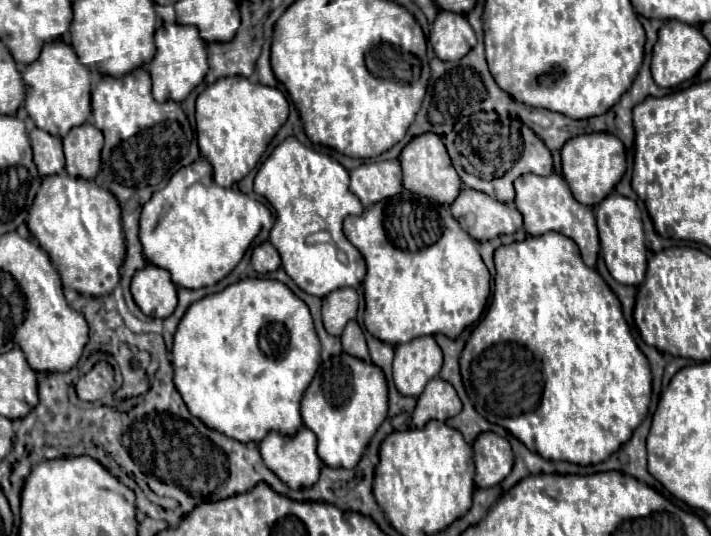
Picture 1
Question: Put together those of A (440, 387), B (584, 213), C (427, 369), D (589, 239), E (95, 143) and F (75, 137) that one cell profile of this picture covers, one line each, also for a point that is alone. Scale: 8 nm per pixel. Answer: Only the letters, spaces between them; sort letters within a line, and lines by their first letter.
A
B D
C
E F

